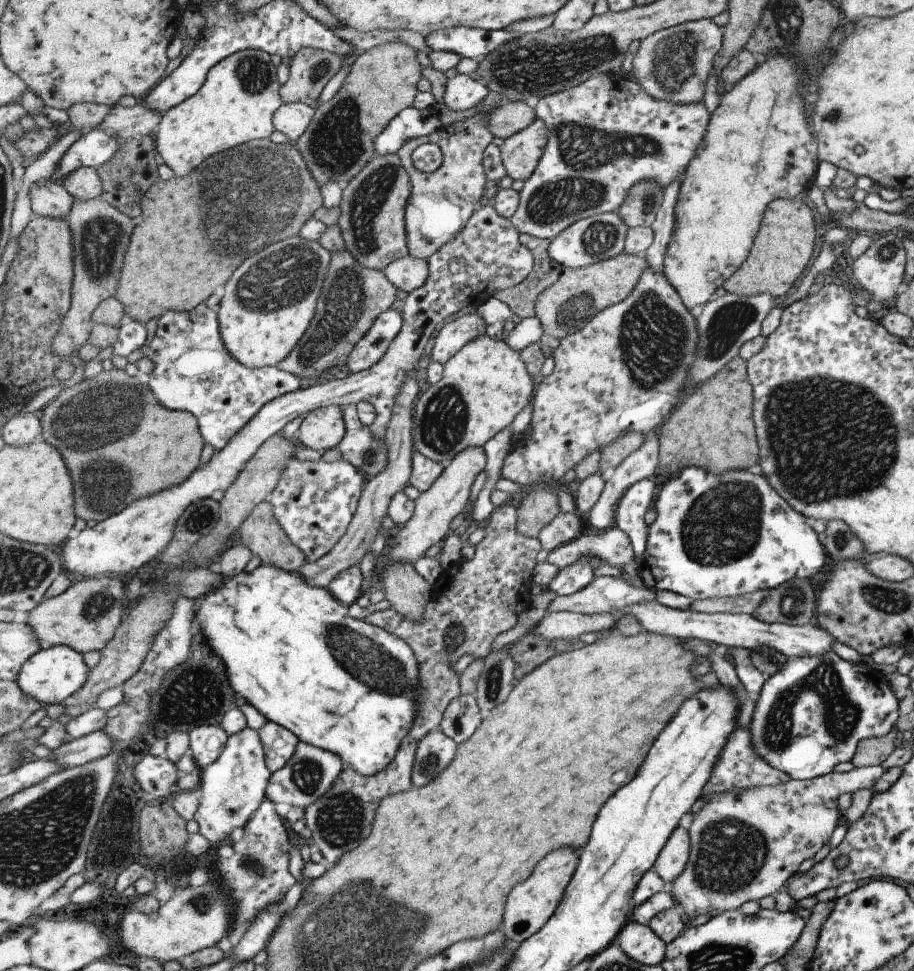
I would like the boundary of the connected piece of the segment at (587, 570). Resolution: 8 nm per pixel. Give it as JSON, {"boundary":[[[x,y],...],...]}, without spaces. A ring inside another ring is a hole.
{"boundary":[[[574,563],[569,568],[561,570],[547,589],[555,592],[557,597],[577,594],[591,584],[591,580],[594,578],[593,567],[594,565],[590,564]]]}

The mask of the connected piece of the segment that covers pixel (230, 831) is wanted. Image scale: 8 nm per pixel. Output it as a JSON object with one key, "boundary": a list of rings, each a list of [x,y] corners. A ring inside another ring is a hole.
{"boundary":[[[247,725],[230,736],[221,757],[202,770],[200,775],[198,791],[201,797],[194,820],[200,827],[199,833],[217,846],[226,838],[240,834],[247,822],[258,813],[265,783],[273,776],[266,767],[265,748],[259,732]]]}

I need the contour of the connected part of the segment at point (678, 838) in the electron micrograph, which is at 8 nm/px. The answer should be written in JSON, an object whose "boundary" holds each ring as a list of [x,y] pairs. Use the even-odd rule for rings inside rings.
{"boundary":[[[677,826],[659,850],[659,855],[652,867],[665,886],[671,885],[685,868],[690,848],[688,831]]]}

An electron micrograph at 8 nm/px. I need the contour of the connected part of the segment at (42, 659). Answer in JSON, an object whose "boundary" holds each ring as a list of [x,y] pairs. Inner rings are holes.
{"boundary":[[[58,645],[52,648],[43,649],[29,658],[21,670],[19,686],[27,696],[37,698],[44,704],[62,704],[72,694],[77,694],[86,685],[90,677],[91,668],[83,660],[81,652],[71,646]]]}

